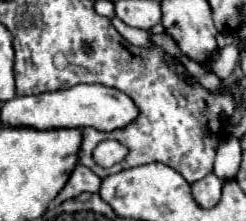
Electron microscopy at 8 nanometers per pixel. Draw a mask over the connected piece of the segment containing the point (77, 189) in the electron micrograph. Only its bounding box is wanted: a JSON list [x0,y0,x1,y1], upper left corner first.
[55,164,101,204]

